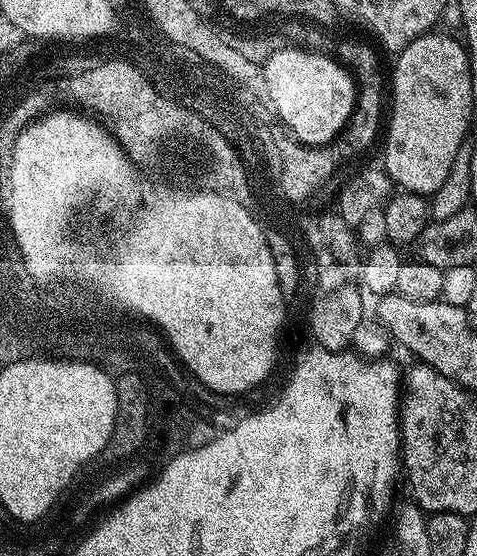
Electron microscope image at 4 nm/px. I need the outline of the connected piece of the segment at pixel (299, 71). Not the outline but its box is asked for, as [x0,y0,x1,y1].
[267,52,355,146]

